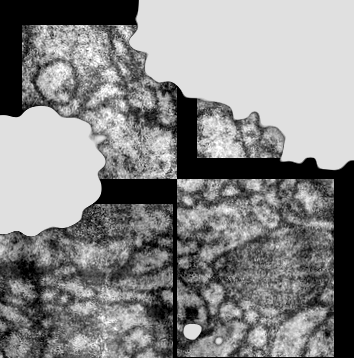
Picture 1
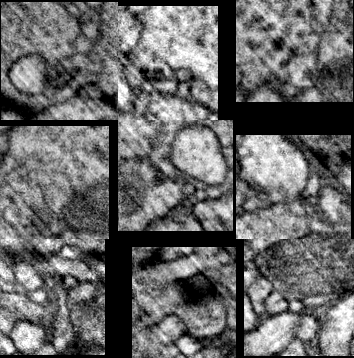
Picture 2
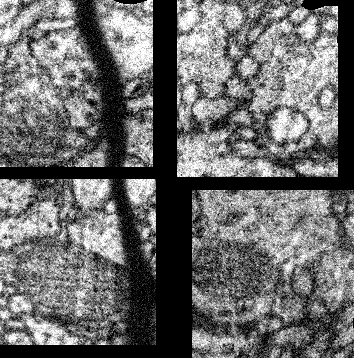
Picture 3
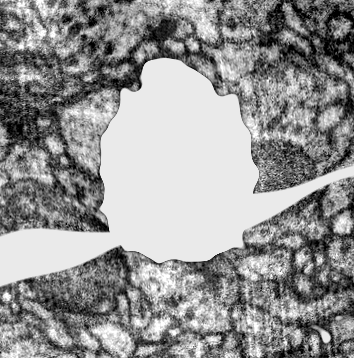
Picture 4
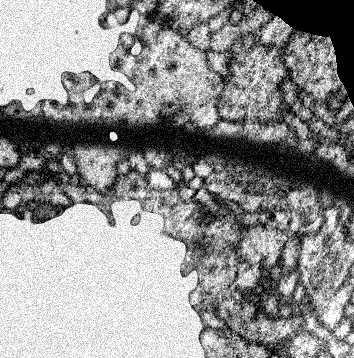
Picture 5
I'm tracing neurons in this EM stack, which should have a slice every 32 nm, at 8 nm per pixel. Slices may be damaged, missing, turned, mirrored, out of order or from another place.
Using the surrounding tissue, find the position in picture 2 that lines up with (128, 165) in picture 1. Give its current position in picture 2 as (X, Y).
(99, 154)

